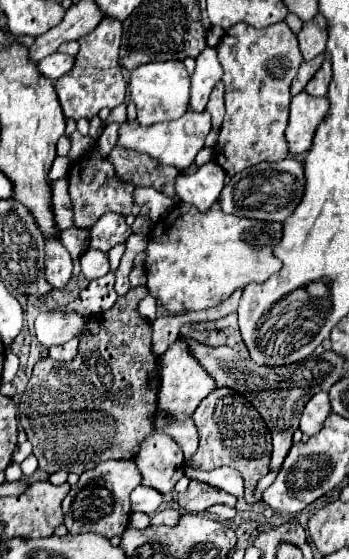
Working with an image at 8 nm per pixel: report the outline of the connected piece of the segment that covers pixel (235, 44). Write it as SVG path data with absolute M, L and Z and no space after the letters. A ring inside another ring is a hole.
M285 22L271 24L269 28L253 28L249 24L235 24L225 32L221 42L217 44L217 58L223 66L223 84L225 84L225 120L217 138L215 146L215 162L229 174L237 174L249 166L255 166L259 162L277 162L289 156L287 152L287 140L285 140L285 128L289 118L289 102L291 102L291 80L295 78L299 66L301 66L301 52L297 46L297 36L291 32L291 28Z

